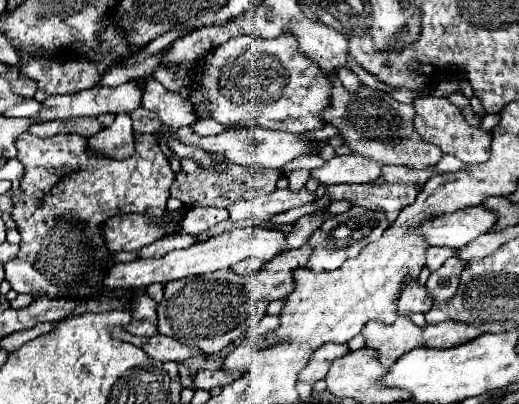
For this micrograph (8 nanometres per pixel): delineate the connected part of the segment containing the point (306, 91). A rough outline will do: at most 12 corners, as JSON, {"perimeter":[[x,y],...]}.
{"perimeter":[[289,35],[233,37],[197,89],[223,125],[303,133],[323,125],[329,81]]}

